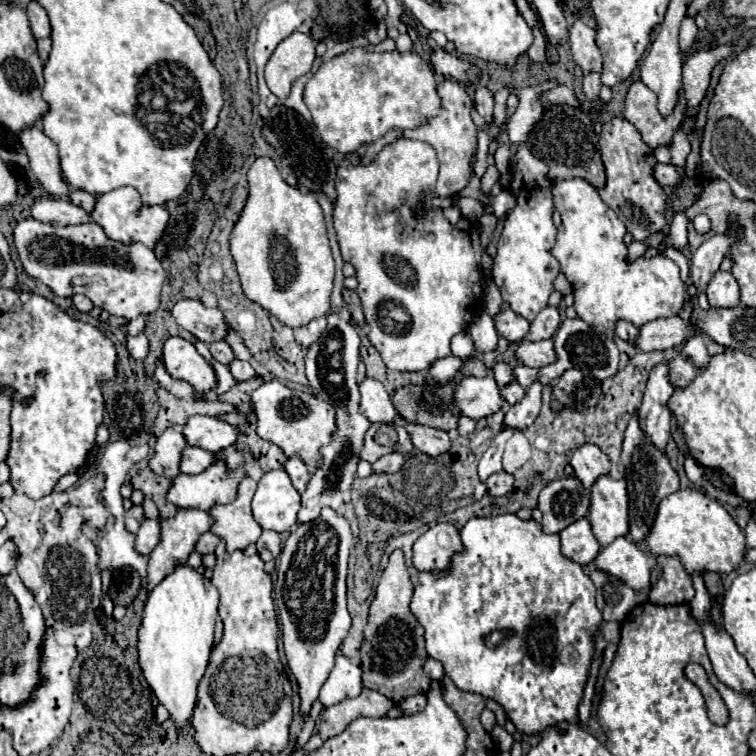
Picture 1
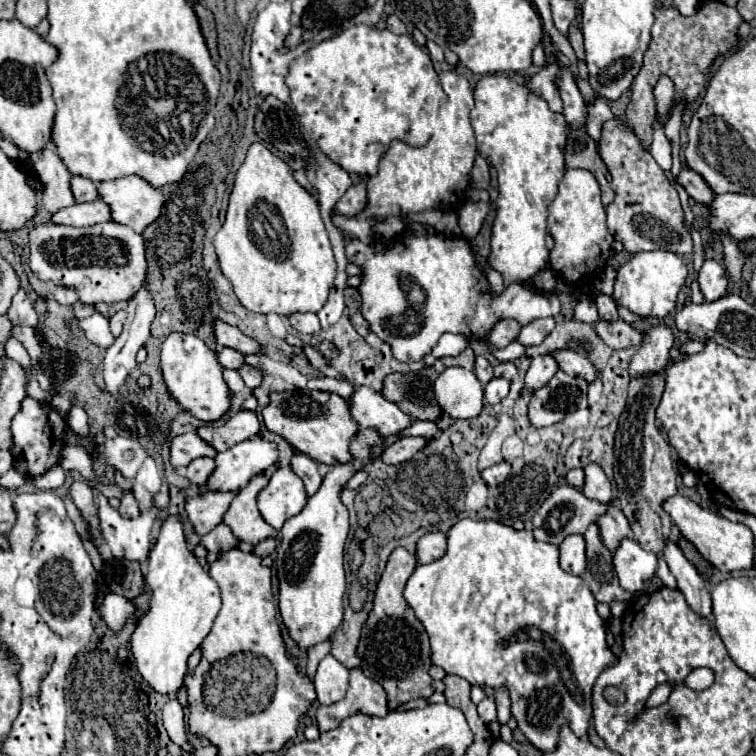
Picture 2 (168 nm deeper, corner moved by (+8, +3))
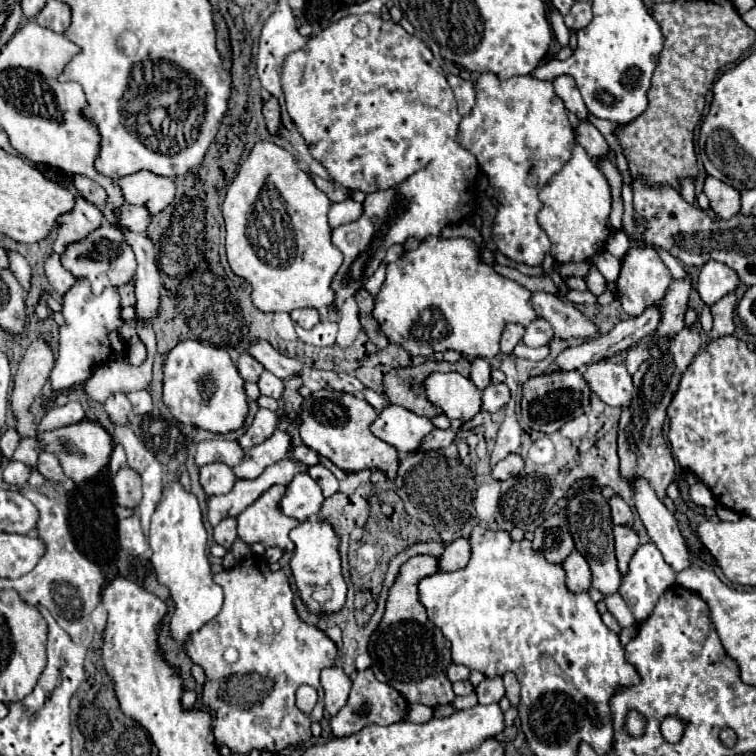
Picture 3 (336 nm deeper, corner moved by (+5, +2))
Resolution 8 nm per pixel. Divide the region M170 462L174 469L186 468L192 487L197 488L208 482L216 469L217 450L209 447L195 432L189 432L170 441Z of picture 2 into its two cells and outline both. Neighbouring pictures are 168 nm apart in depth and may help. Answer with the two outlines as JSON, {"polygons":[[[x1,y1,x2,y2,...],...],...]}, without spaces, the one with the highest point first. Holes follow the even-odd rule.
{"polygons":[[[189,432,170,441,170,462,174,469,183,469,189,466,192,460,202,457,216,459,217,450,209,447,195,432]],[[210,457,196,458,186,467,185,477,188,477,192,487,197,488,208,482,208,478,216,469,215,459]]]}

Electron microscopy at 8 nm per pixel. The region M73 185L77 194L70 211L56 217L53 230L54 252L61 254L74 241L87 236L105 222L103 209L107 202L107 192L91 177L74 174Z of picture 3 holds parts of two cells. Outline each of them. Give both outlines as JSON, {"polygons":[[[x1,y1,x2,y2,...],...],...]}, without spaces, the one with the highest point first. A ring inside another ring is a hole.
{"polygons":[[[74,174,72,178,76,194,103,212,107,202,107,192,105,188,91,179,91,177,85,175]],[[77,195,71,210,56,217,54,252,61,254,69,243,79,241,104,222,100,209]]]}

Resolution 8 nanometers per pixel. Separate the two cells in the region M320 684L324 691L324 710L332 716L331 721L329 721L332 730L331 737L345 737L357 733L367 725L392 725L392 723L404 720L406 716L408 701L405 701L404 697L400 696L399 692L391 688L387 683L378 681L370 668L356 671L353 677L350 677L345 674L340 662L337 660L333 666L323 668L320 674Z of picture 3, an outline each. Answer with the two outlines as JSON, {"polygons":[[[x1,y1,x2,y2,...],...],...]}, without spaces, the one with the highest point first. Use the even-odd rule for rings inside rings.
{"polygons":[[[337,660,333,666,323,668,320,674,320,684,324,691,324,710,331,716,336,715,347,703,352,677,345,674]],[[371,669,356,671,352,677,352,686,349,698,344,707,336,715,331,717,331,737,339,738,357,733,367,725,392,725,404,720,407,711,408,701,400,696,399,692,391,688,387,683,378,681,371,672]]]}

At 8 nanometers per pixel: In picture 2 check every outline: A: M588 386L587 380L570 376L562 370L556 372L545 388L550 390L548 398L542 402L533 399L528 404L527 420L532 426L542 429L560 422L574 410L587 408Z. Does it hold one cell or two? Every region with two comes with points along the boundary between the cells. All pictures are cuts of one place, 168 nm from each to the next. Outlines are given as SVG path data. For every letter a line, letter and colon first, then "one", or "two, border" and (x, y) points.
A: one

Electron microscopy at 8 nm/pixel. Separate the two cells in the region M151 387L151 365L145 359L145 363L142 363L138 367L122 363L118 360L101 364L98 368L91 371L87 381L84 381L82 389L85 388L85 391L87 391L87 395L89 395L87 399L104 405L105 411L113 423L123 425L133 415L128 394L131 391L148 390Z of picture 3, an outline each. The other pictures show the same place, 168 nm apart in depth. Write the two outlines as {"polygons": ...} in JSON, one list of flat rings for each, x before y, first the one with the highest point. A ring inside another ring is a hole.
{"polygons":[[[145,359,145,363,142,363,138,367,130,364,122,363,118,360,113,360,107,362,105,364,101,364,98,368,93,369,87,381,84,381,82,389,85,388,87,391,87,399,97,402,99,404,105,404,105,400,109,397,110,394,115,392,122,392,122,393,131,393,131,391,140,391,140,390,148,390,152,387,152,380,151,380,151,365,147,363,147,359]],[[112,393,107,397,103,405,113,423,123,425,128,422,131,415,133,415,132,405,127,393]]]}

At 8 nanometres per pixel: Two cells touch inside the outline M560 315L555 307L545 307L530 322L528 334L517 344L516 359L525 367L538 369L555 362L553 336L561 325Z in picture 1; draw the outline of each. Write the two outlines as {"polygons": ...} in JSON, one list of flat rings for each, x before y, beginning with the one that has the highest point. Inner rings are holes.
{"polygons":[[[545,307,530,322,528,334,525,335,526,340,536,342,552,339,561,325,560,318,559,312,555,307]],[[526,338,517,344,516,359,525,367,538,369,555,362,556,352,552,339,527,341]]]}

